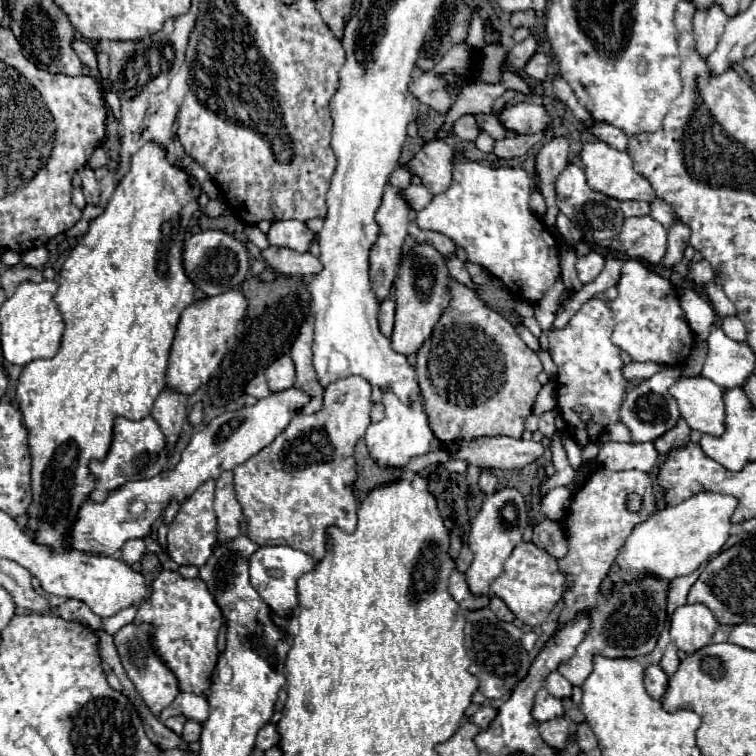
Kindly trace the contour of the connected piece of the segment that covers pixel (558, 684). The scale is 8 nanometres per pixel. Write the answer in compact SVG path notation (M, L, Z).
M551 672L547 676L545 690L555 698L569 698L571 696L571 684L559 672Z

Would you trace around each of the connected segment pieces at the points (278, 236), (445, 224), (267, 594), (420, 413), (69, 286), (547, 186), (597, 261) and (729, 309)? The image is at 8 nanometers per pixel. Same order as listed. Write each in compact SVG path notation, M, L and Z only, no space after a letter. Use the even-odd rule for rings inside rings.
M279 220L279 222L271 224L271 228L265 236L267 236L269 244L273 244L273 246L287 246L297 252L307 252L309 242L317 234L311 232L305 226L305 222L301 222L301 220Z
M457 160L453 166L451 186L443 194L433 196L431 204L425 210L417 212L415 222L423 230L441 232L449 236L455 244L463 246L467 258L483 266L493 276L497 276L511 290L511 294L517 296L517 300L529 304L539 302L547 294L547 290L555 284L555 280L561 276L557 242L529 208L529 174L523 168L511 168L511 166L493 168L481 162Z
M261 546L249 556L249 574L253 588L279 616L291 616L297 606L297 578L305 572L311 572L315 566L313 558L291 546Z
M385 390L383 404L385 404L385 418L381 422L369 424L369 428L365 432L365 444L367 444L367 450L369 450L371 458L379 466L405 468L411 458L431 452L431 444L433 444L435 436L429 428L427 414L423 410L421 402L415 402L413 406L407 406L391 390Z
M145 144L133 156L131 172L117 184L109 204L105 206L105 212L91 222L89 232L77 242L77 246L71 250L69 258L65 260L61 272L59 272L59 290L55 294L55 302L57 302L59 314L61 314L63 324L65 324L65 332L63 332L59 352L51 360L33 360L33 362L29 362L21 372L15 398L19 398L19 410L23 414L23 426L27 430L27 446L29 446L29 454L31 454L31 490L33 490L33 500L27 508L25 526L35 532L35 540L33 540L35 544L47 546L53 552L63 552L63 550L69 548L67 538L71 534L71 526L77 518L79 506L89 498L91 490L95 488L95 476L89 472L89 462L91 460L103 460L107 456L107 450L111 446L115 416L123 416L123 418L129 418L129 420L141 420L141 418L149 416L155 398L165 388L165 372L167 372L167 362L169 362L169 350L171 350L171 344L173 344L173 338L175 338L179 316L195 300L195 296L193 296L195 286L185 276L185 270L183 270L183 264L181 264L181 244L185 240L185 230L187 230L189 218L197 210L195 198L199 194L199 186L189 186L187 180L189 180L189 176L183 172L181 166L171 166L169 164L167 152L159 144Z
M553 138L535 156L535 172L539 176L539 188L547 202L547 214L543 216L543 222L547 226L553 226L555 216L559 214L559 208L555 204L557 202L555 180L567 166L567 154L569 154L569 142L565 138Z
M591 250L587 256L579 256L579 260L577 260L579 280L581 280L583 284L595 280L597 274L603 270L603 266L605 266L605 256L603 256L601 252Z
M711 280L703 288L705 288L705 292L707 292L707 296L709 296L709 300L711 300L711 304L719 316L733 316L737 312L735 304L725 296L725 292L721 290L721 286L717 282Z

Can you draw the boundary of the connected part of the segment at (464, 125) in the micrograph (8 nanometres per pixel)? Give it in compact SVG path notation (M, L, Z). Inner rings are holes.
M465 114L461 116L457 122L455 122L455 134L461 138L461 140L469 140L473 142L477 138L477 132L479 132L479 126L475 122L475 118L471 114Z

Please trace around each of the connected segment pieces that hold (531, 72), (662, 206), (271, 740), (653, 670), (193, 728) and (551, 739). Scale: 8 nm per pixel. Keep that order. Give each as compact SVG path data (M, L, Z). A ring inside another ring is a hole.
M535 52L525 64L525 74L535 80L545 80L547 78L547 56L541 52Z
M655 198L651 202L651 212L649 216L653 216L659 224L663 224L667 230L677 222L675 218L675 212L673 212L673 206L669 202L665 202L663 198Z
M267 724L267 726L263 726L263 728L259 730L255 746L257 746L259 750L269 750L269 748L273 748L277 742L279 742L277 728L275 728L273 724Z
M647 666L647 670L645 670L645 688L647 688L649 696L653 696L657 700L665 694L667 674L661 670L661 666Z
M187 720L185 730L183 730L183 740L185 742L197 742L201 736L201 724L197 720Z
M563 716L553 718L553 720L547 720L547 722L541 722L539 732L541 732L541 738L549 746L553 746L555 750L561 750L561 748L565 748L567 738L569 738L569 722Z

